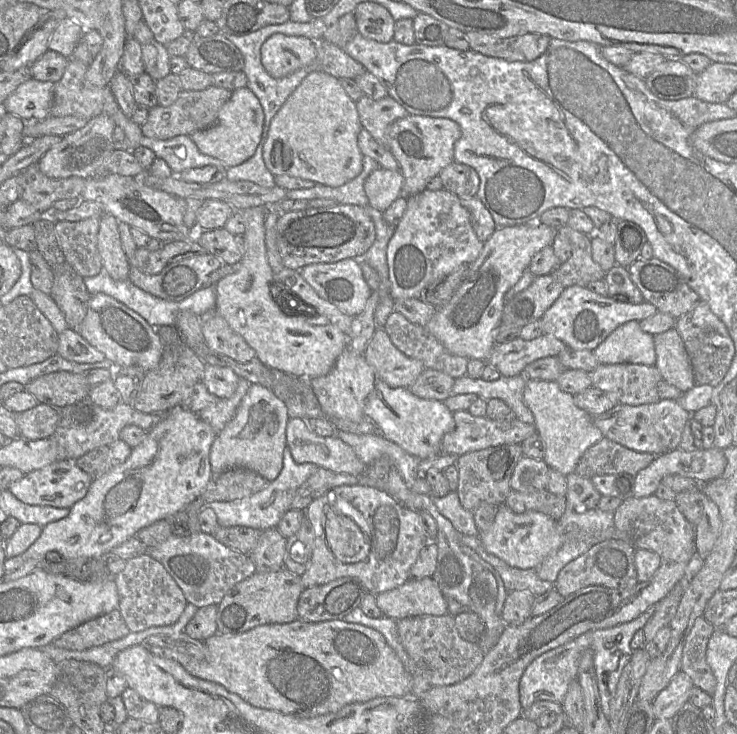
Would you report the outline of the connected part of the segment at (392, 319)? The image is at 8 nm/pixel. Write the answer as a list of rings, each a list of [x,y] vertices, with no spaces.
[[[393,311],[384,325],[392,343],[406,356],[420,360],[426,369],[442,371],[454,379],[467,375],[468,358],[449,353],[427,329]]]

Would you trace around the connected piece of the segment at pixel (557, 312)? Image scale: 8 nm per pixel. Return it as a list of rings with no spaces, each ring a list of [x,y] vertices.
[[[570,286],[564,289],[540,320],[543,334],[553,335],[569,348],[593,351],[620,325],[632,320],[639,322],[657,311],[654,305],[646,301],[632,304],[610,296],[601,296],[587,287]]]

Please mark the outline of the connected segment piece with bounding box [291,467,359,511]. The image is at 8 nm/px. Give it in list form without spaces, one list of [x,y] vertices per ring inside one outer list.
[[[319,468],[296,491],[291,503],[291,509],[304,510],[308,505],[327,491],[337,486],[356,485],[359,477],[336,473],[325,468]]]

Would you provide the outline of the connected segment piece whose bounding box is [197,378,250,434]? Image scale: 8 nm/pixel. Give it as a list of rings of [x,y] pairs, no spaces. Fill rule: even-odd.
[[[240,378],[236,391],[231,397],[219,399],[217,403],[200,410],[198,416],[218,434],[234,416],[249,386],[250,383],[245,378]]]

